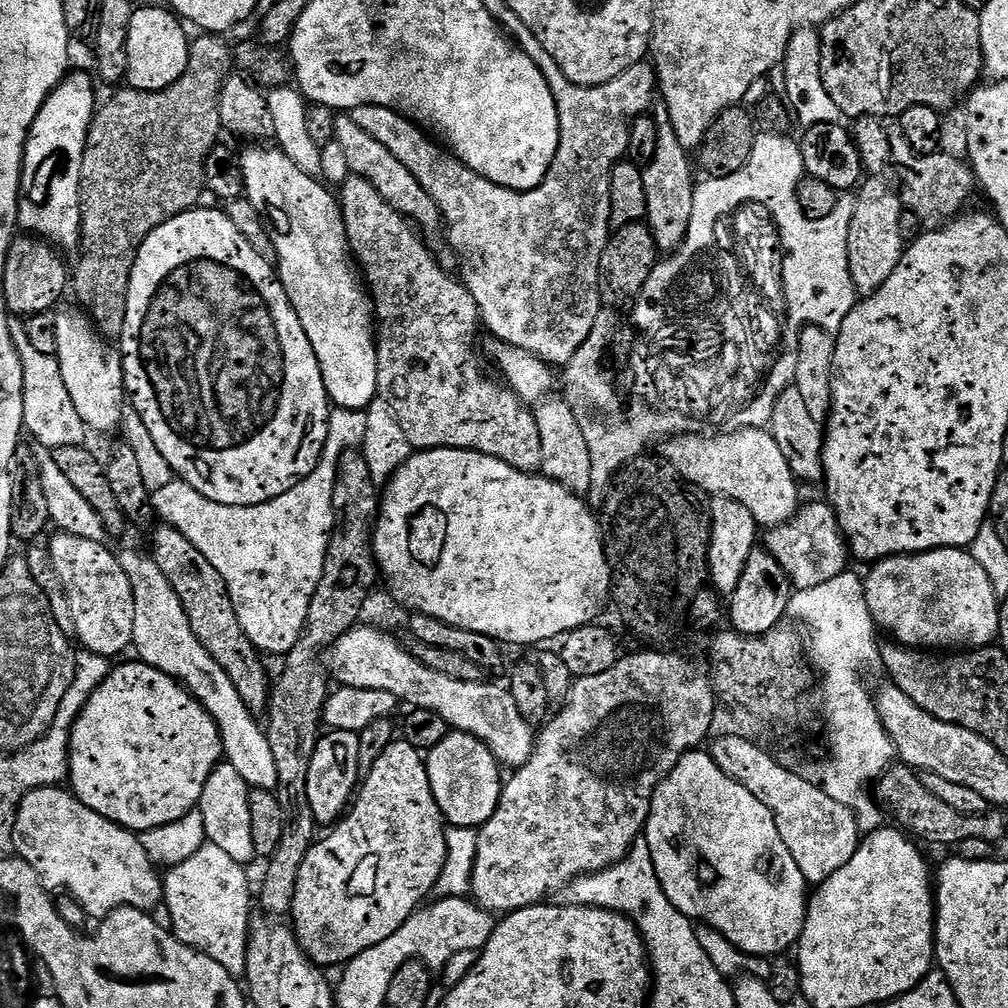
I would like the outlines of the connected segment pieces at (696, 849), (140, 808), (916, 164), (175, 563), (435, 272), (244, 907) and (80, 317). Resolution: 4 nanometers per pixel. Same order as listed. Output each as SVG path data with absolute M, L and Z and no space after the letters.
M707 751L687 752L676 763L674 770L670 770L666 779L656 787L656 792L652 796L648 822L644 826L642 836L650 846L650 858L654 862L654 870L658 874L658 882L662 882L662 890L666 890L666 898L670 898L670 902L674 902L674 906L678 906L678 910L682 914L686 914L689 920L718 930L718 934L726 937L745 956L775 958L799 944L800 935L808 917L810 885L805 880L802 870L798 870L798 862L794 862L794 854L790 854L790 850L786 850L786 842L782 842L782 834L778 834L778 822L774 822L774 814L770 814L770 810L766 810L766 806L762 806L762 802L758 802L758 798L754 798L754 794L750 794L750 790L746 790L746 786L734 782L734 778L727 776Z
M143 662L135 663L117 663L111 674L98 686L98 690L94 690L94 694L90 694L86 706L80 711L75 722L72 723L72 740L68 744L68 780L70 781L72 795L76 796L86 806L90 806L90 810L102 814L102 818L106 818L118 826L129 828L131 832L139 834L154 830L158 826L166 826L170 822L178 822L178 818L182 818L199 805L202 798L202 786L206 786L206 778L210 778L210 774L217 764L221 763L222 749L220 731L214 722L214 718L210 718L208 711L188 693L188 689L184 685L178 684L174 678L162 674L162 670L158 670L154 666Z
M861 116L853 124L856 125L850 128L852 139L856 141L865 169L873 177L895 185L901 205L913 211L925 229L943 228L969 207L968 199L978 192L978 181L976 173L961 157L960 161L947 150L920 156L906 142L899 123L891 116Z
M160 522L152 530L150 555L158 570L166 574L166 582L174 586L178 602L182 602L182 610L186 610L186 618L190 618L190 630L194 630L198 642L210 650L210 658L226 670L230 682L234 682L234 690L238 690L250 711L254 714L267 713L270 676L268 680L268 672L264 669L265 657L252 645L246 630L242 630L242 622L238 622L238 614L222 574L218 574L218 570L210 566L210 558L206 558L206 554L202 554L202 550L198 550L198 546L194 546L194 542L190 542L190 538L174 526Z
M349 176L345 184L339 185L338 203L346 226L348 247L352 249L352 255L367 283L374 305L374 324L378 329L376 333L376 353L378 354L376 391L384 394L384 391L388 388L387 403L390 405L393 414L395 414L396 421L402 426L402 430L406 434L408 441L411 442L413 449L461 448L467 452L481 452L487 456L496 456L502 462L514 466L514 470L522 470L533 474L539 473L542 466L542 437L538 434L536 413L529 405L520 400L518 394L514 394L507 384L503 382L495 384L484 373L484 368L480 365L480 356L476 353L476 335L482 332L482 321L478 306L467 288L451 271L444 269L440 265L437 260L437 253L424 245L426 243L425 237L417 231L412 221L406 219L398 210L394 210L394 206L390 206L390 202L386 202L386 198L382 198L382 194L378 194L378 190L374 190L374 186L370 186L370 182L366 182L366 178Z
M204 843L196 854L178 862L178 866L167 869L164 881L163 907L168 907L168 920L172 935L177 936L183 944L214 958L218 966L226 966L230 975L243 977L246 970L248 953L248 929L252 927L254 915L254 888L248 885L249 869L234 862L219 846Z
M64 302L59 305L56 317L56 333L58 333L58 350L56 360L62 370L62 382L66 382L66 390L70 394L70 402L74 402L74 410L78 410L78 418L89 429L96 432L112 432L120 424L126 408L126 393L124 391L124 358L119 347L113 346L96 330L95 324L88 313L81 310L75 303Z

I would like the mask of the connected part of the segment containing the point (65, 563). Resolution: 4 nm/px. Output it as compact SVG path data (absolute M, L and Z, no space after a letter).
M57 531L55 535L52 541L47 541L46 547L52 559L52 568L56 571L59 587L64 587L64 596L68 599L72 628L76 631L77 638L84 643L81 645L89 652L109 658L116 658L119 652L129 651L134 634L134 594L130 578L126 578L117 553L112 553L107 543L90 542L86 538L78 538L62 531Z

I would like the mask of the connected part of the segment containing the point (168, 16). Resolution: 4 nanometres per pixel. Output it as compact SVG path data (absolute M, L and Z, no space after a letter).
M137 7L130 18L128 35L128 75L127 87L143 92L166 90L182 74L188 65L188 45L190 36L184 33L185 25L179 16L167 7Z

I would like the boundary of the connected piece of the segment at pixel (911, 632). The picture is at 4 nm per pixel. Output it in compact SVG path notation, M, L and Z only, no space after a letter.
M936 548L932 552L887 556L869 568L868 576L863 577L866 606L877 629L889 632L895 643L921 650L971 650L997 643L1001 601L971 551Z

